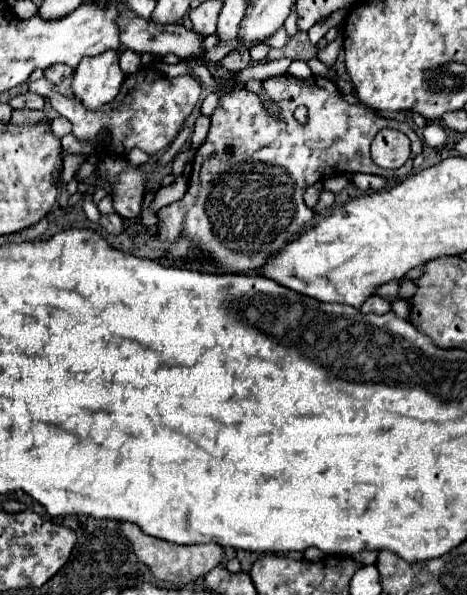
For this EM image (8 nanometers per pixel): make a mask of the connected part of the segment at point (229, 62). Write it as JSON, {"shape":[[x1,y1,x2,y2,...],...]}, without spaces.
{"shape":[[229,52,223,60,221,60,221,66,225,70,229,70,231,74,239,74,241,70,245,70,249,66,249,52]]}

